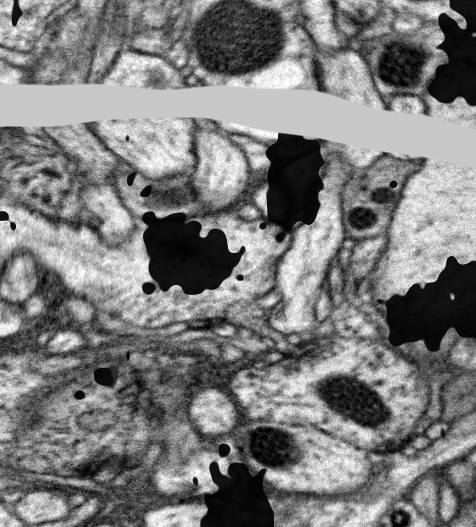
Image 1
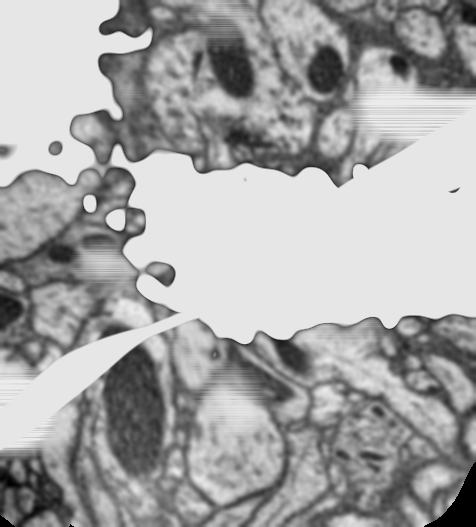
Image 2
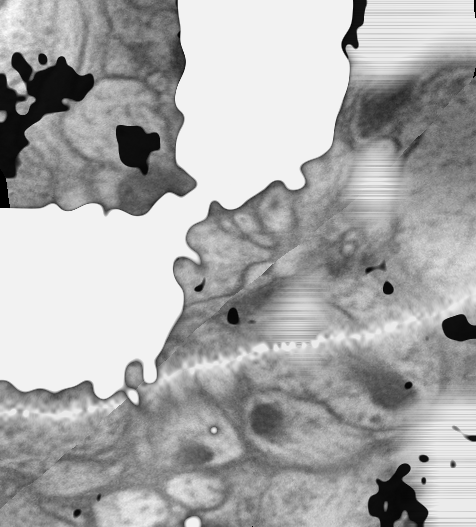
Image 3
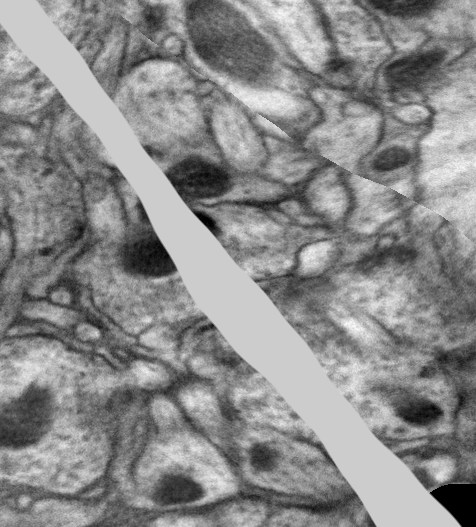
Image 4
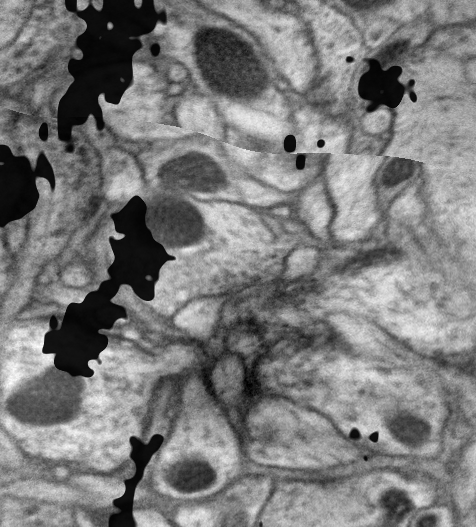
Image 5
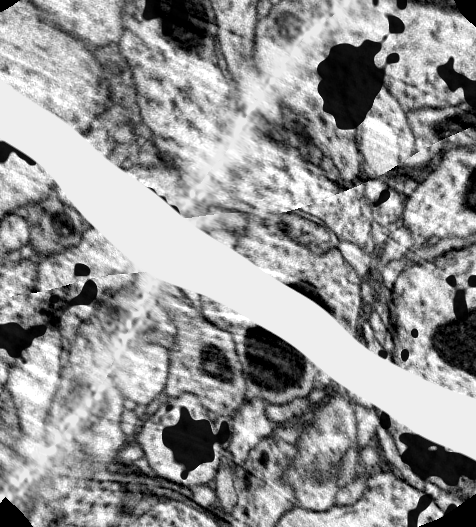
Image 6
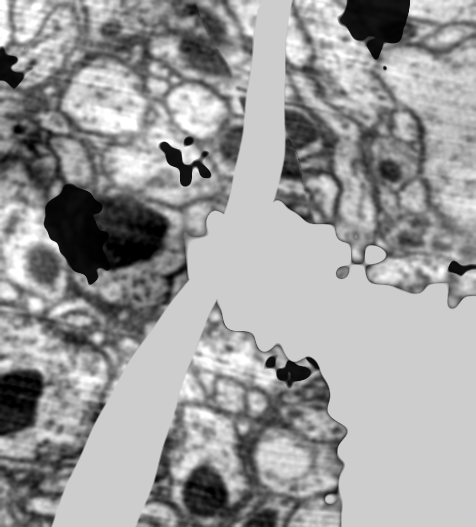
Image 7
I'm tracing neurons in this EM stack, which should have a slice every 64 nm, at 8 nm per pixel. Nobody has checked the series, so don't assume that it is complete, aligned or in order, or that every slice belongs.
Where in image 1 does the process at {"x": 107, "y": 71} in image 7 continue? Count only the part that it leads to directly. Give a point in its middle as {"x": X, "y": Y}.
{"x": 146, "y": 126}

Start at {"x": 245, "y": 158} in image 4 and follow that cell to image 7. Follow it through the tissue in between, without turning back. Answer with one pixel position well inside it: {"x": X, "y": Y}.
{"x": 196, "y": 109}

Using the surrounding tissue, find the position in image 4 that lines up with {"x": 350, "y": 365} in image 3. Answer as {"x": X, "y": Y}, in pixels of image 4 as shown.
{"x": 367, "y": 380}

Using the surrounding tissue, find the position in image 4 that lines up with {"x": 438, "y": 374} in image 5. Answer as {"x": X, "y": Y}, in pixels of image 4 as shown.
{"x": 440, "y": 367}

